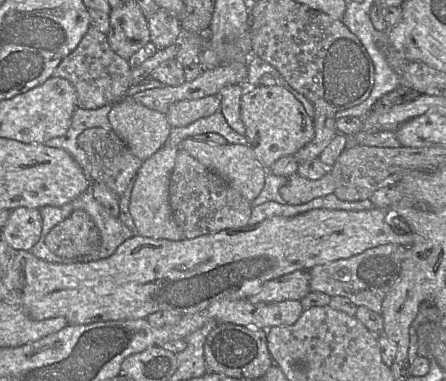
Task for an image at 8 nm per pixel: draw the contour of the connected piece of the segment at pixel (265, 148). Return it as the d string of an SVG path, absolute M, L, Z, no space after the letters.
M277 84L248 87L241 97L240 114L246 128L248 145L265 169L270 169L283 156L295 155L315 134L313 119L302 103L290 91Z

